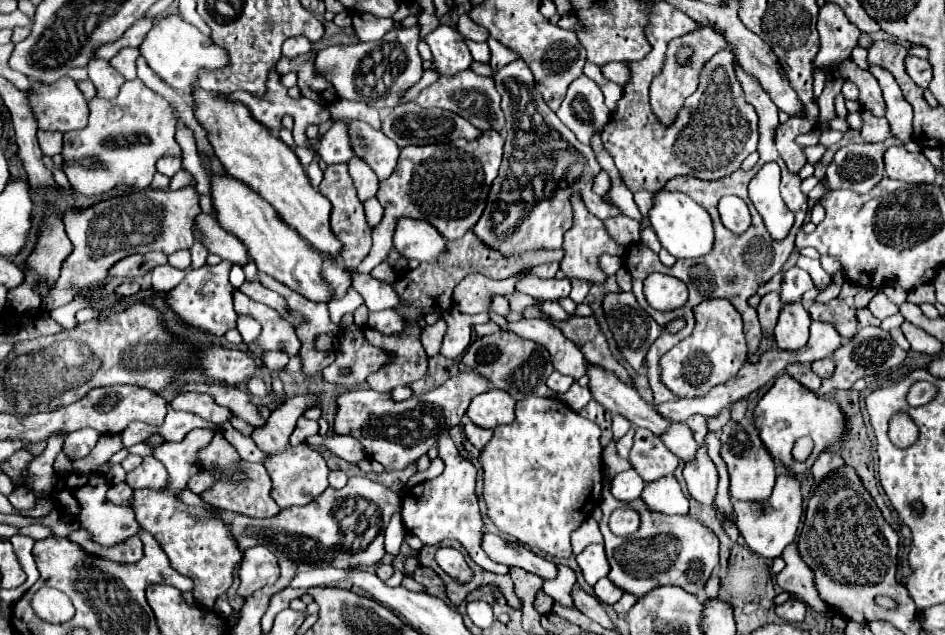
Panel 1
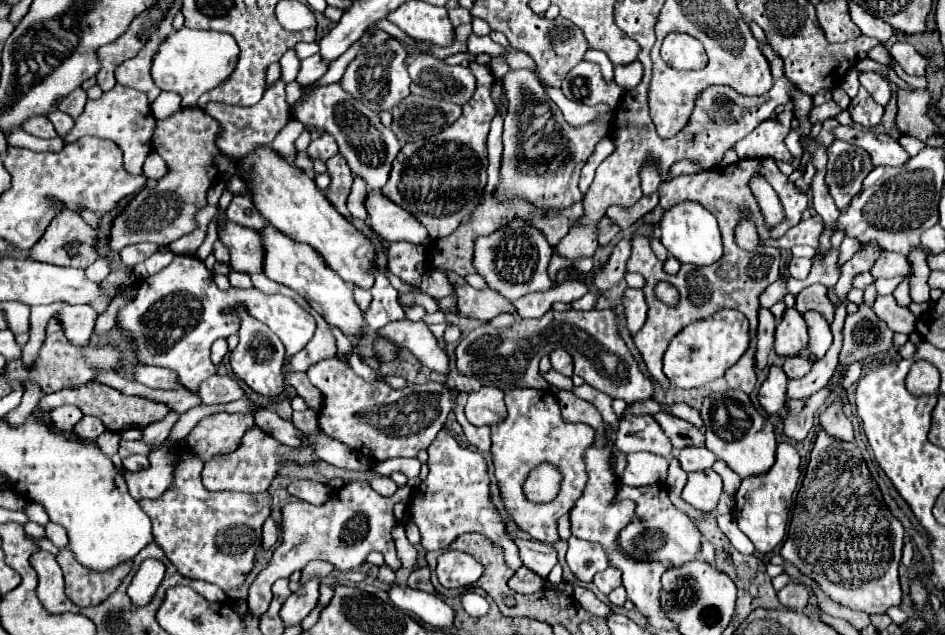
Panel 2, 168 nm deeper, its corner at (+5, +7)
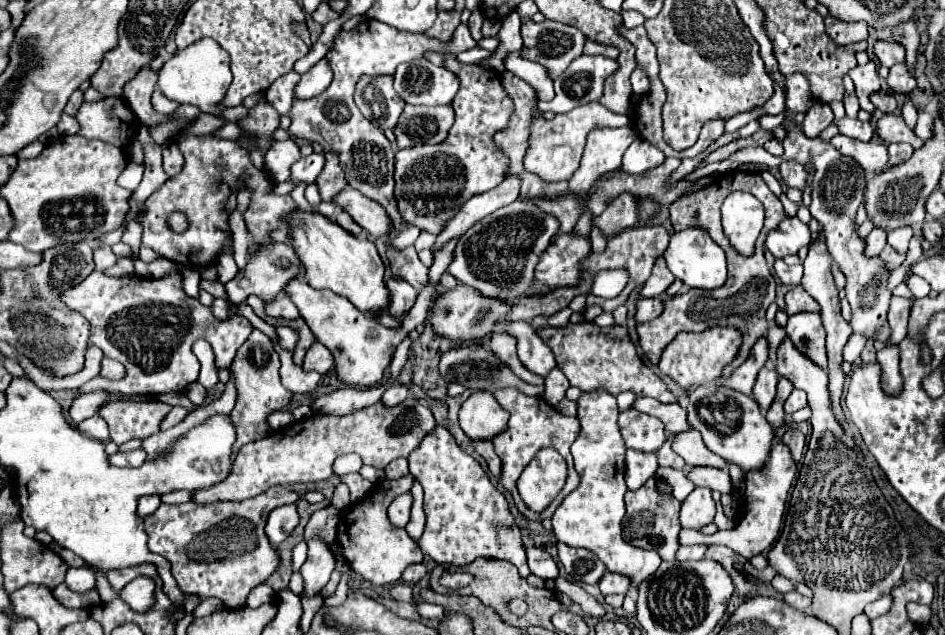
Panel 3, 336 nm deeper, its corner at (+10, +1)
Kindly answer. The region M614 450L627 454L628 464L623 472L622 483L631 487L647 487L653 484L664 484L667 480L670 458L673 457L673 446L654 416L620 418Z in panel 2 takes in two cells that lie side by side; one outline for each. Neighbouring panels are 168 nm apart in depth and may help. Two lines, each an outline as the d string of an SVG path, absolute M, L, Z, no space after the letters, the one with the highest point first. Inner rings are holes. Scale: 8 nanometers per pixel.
M642 415L620 418L614 450L622 453L653 453L656 456L672 458L671 440L660 429L654 416Z
M638 452L627 454L627 468L622 483L631 487L647 487L664 484L667 480L670 459L653 453Z

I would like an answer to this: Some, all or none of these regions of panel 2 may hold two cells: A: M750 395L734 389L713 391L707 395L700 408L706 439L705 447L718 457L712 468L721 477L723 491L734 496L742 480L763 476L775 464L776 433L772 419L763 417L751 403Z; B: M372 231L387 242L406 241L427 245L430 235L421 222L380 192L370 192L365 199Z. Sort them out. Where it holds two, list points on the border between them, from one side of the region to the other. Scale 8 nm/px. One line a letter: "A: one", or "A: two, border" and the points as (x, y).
A: two, border (718, 460), (721, 459), (741, 480)
B: one

